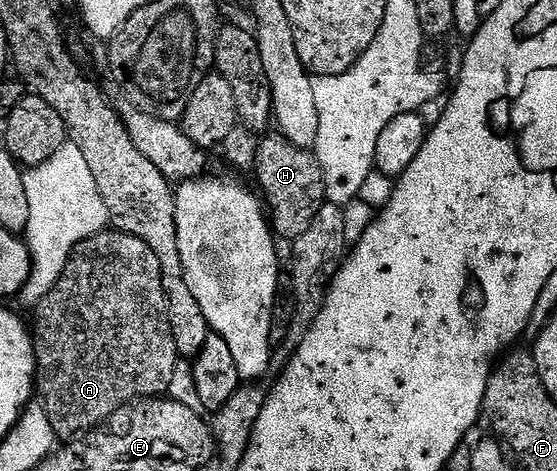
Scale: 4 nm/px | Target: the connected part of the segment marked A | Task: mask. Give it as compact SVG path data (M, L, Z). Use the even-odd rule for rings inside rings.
M106 229L100 231L98 235L92 235L90 239L84 239L81 244L74 247L59 281L55 281L55 289L51 289L51 293L47 293L47 297L43 297L43 301L37 303L32 315L33 352L37 358L35 395L41 406L44 407L47 417L51 421L51 429L58 440L76 441L105 425L105 422L116 411L123 410L122 412L124 412L126 408L138 401L164 396L168 392L165 390L173 383L173 374L177 371L179 356L173 334L169 328L169 304L165 301L159 257L155 257L155 253L151 253L151 249L143 241L139 241L139 237L131 237L116 229Z

